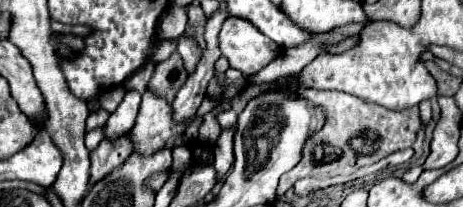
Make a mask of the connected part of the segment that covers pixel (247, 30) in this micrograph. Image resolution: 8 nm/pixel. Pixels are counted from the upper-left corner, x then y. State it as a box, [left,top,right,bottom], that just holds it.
[220,17,280,75]

